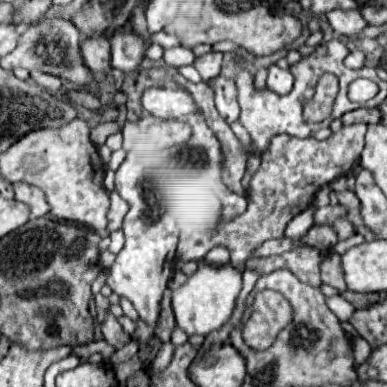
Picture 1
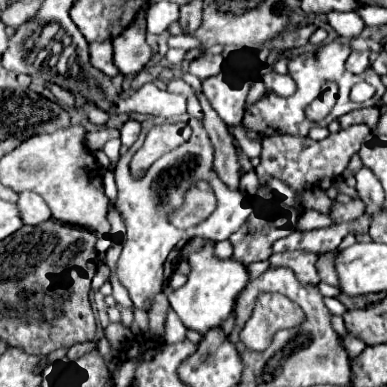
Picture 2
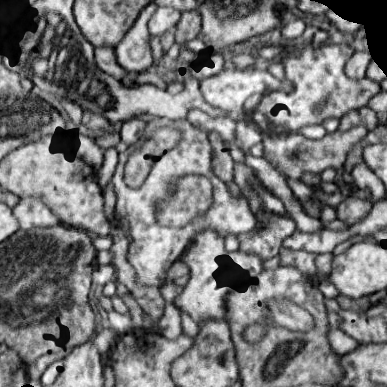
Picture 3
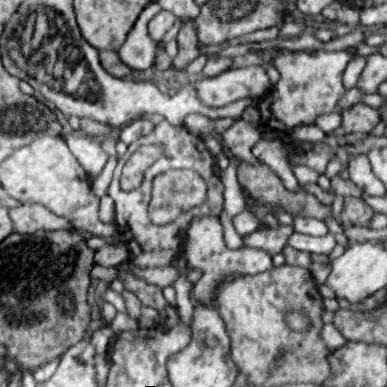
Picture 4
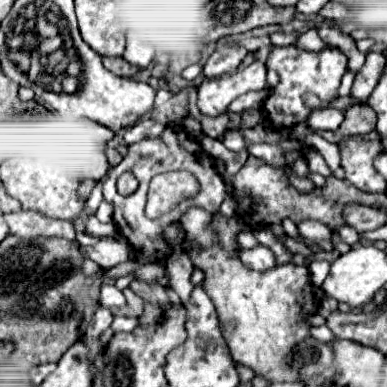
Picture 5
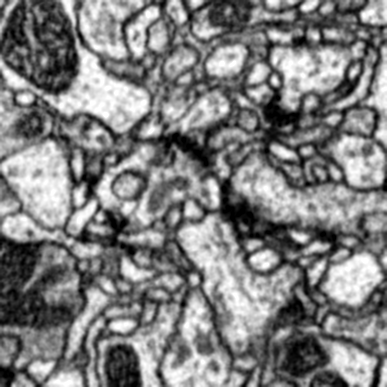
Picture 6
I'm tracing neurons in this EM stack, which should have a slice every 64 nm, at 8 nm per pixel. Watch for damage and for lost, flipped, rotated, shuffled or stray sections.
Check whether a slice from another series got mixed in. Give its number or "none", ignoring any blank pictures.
none

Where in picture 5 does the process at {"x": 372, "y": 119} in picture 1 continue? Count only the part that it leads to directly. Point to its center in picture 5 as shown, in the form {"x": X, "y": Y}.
{"x": 360, "y": 120}

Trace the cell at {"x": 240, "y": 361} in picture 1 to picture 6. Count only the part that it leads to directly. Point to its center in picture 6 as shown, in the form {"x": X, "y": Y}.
{"x": 198, "y": 366}

